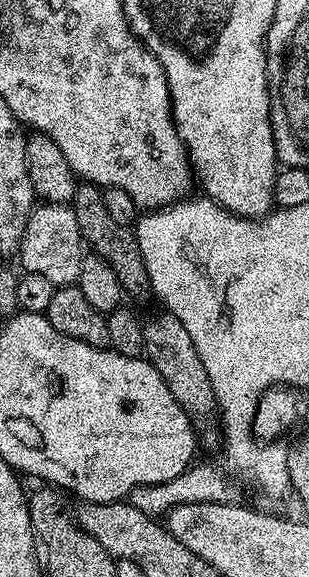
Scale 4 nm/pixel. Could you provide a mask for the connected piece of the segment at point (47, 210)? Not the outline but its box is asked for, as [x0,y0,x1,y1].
[18,204,86,286]

